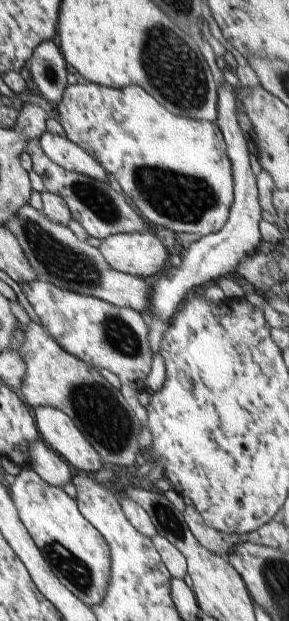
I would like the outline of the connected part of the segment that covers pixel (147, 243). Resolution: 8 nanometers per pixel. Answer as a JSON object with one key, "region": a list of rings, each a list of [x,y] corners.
{"region":[[[150,232],[106,237],[101,240],[99,249],[113,269],[148,280],[168,266],[170,256],[163,243]]]}

